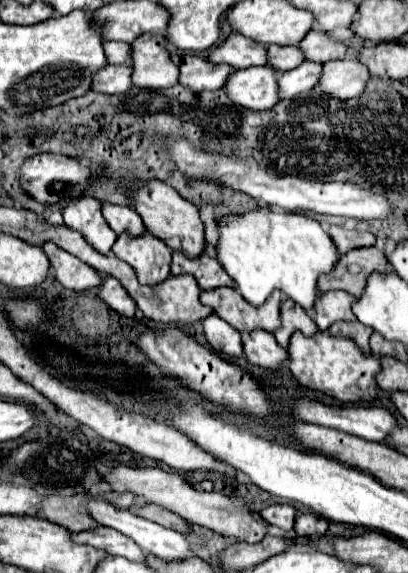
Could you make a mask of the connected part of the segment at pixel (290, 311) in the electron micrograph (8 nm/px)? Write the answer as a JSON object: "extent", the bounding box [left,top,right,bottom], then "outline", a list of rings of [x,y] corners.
{"extent":[273,300,319,348],"outline":[[[283,300],[281,322],[283,326],[277,332],[273,332],[273,336],[283,348],[289,346],[289,338],[295,330],[303,332],[305,336],[313,336],[319,330],[317,324],[313,324],[313,318],[299,304],[293,304],[293,300]]]}

